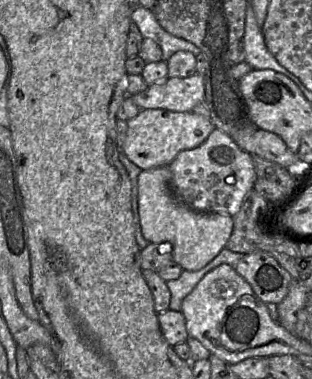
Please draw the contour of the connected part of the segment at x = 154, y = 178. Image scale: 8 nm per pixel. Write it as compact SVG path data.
M169 166L142 170L139 174L138 209L142 234L149 243L171 243L173 261L185 271L197 271L226 247L233 231L233 217L197 212L182 204L172 194L170 179Z

